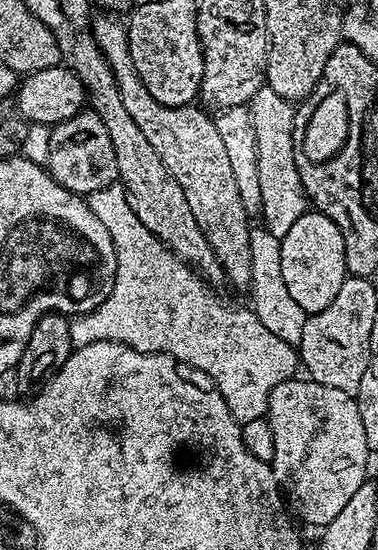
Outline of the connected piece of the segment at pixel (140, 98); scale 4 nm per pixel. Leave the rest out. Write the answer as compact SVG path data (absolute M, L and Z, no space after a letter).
M93 17L92 34L114 72L114 80L118 84L118 92L122 92L122 104L125 105L126 112L134 119L134 124L138 124L138 129L145 134L146 140L150 140L154 152L158 152L162 164L166 164L166 172L170 172L170 176L178 180L182 192L186 192L186 204L190 204L190 212L194 212L198 228L202 228L218 264L224 269L226 282L247 291L252 284L250 232L253 227L239 196L233 166L225 145L218 136L215 121L211 117L208 119L199 105L158 104L158 100L154 100L150 92L146 92L146 84L142 84L138 72L134 72L134 60L130 60L128 27L119 17Z

